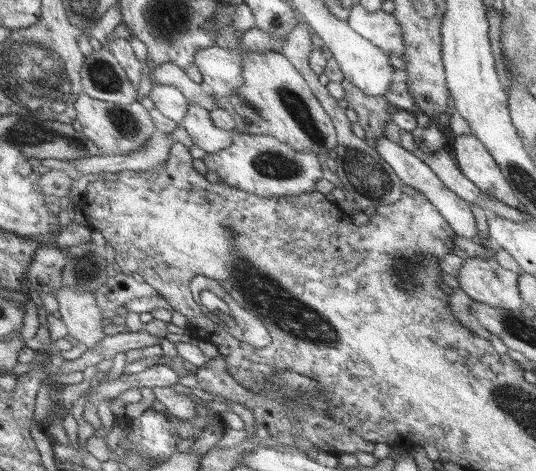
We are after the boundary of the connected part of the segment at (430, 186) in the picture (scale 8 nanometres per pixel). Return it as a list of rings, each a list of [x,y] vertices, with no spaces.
[[[378,137],[373,144],[374,150],[378,153],[378,156],[394,171],[394,174],[403,182],[404,185],[414,187],[414,190],[421,192],[426,200],[429,200],[434,208],[447,220],[450,228],[462,238],[470,238],[472,242],[481,245],[484,248],[488,248],[490,244],[484,242],[478,237],[476,227],[474,224],[474,217],[470,212],[470,206],[467,202],[464,202],[461,198],[458,198],[452,191],[448,190],[438,177],[431,171],[431,168],[424,164],[416,155],[404,150],[394,144],[391,140],[384,137]]]

